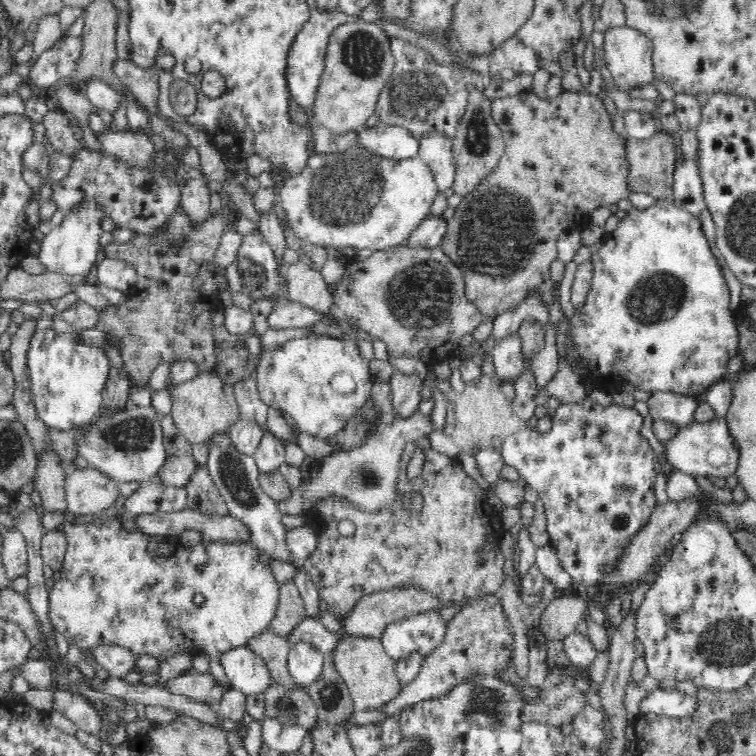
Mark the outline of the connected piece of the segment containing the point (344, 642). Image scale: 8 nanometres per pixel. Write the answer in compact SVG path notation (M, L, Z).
M342 634L332 644L332 650L327 655L332 661L336 673L340 675L344 686L350 693L353 708L357 711L372 710L380 702L388 702L398 694L401 686L394 677L394 660L386 652L381 639L367 635Z

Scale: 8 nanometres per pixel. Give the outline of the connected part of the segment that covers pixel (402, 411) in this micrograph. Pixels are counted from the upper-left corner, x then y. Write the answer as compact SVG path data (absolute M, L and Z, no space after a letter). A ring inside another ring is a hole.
M394 372L390 380L392 404L400 418L410 417L418 411L422 402L424 380L411 377L410 374Z

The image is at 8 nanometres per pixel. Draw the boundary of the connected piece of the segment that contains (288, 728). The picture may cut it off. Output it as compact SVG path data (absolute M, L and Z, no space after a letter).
M264 717L262 741L282 754L293 754L300 749L302 739L309 731L296 725L282 724L278 719Z

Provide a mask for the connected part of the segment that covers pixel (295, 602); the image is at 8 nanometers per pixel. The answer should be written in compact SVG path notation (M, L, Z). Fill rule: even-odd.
M293 580L279 584L280 602L271 627L276 634L286 637L300 620L305 618L305 607L299 587Z

